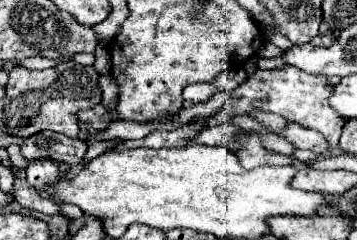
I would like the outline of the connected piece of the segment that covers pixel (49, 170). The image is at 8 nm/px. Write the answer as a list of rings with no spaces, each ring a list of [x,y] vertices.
[[[36,160],[36,162],[30,162],[28,168],[26,168],[26,178],[28,178],[28,182],[30,182],[30,184],[36,188],[36,192],[40,192],[44,198],[50,198],[50,196],[42,192],[42,186],[56,182],[58,176],[60,176],[60,172],[58,172],[58,164],[56,164],[54,160]]]

